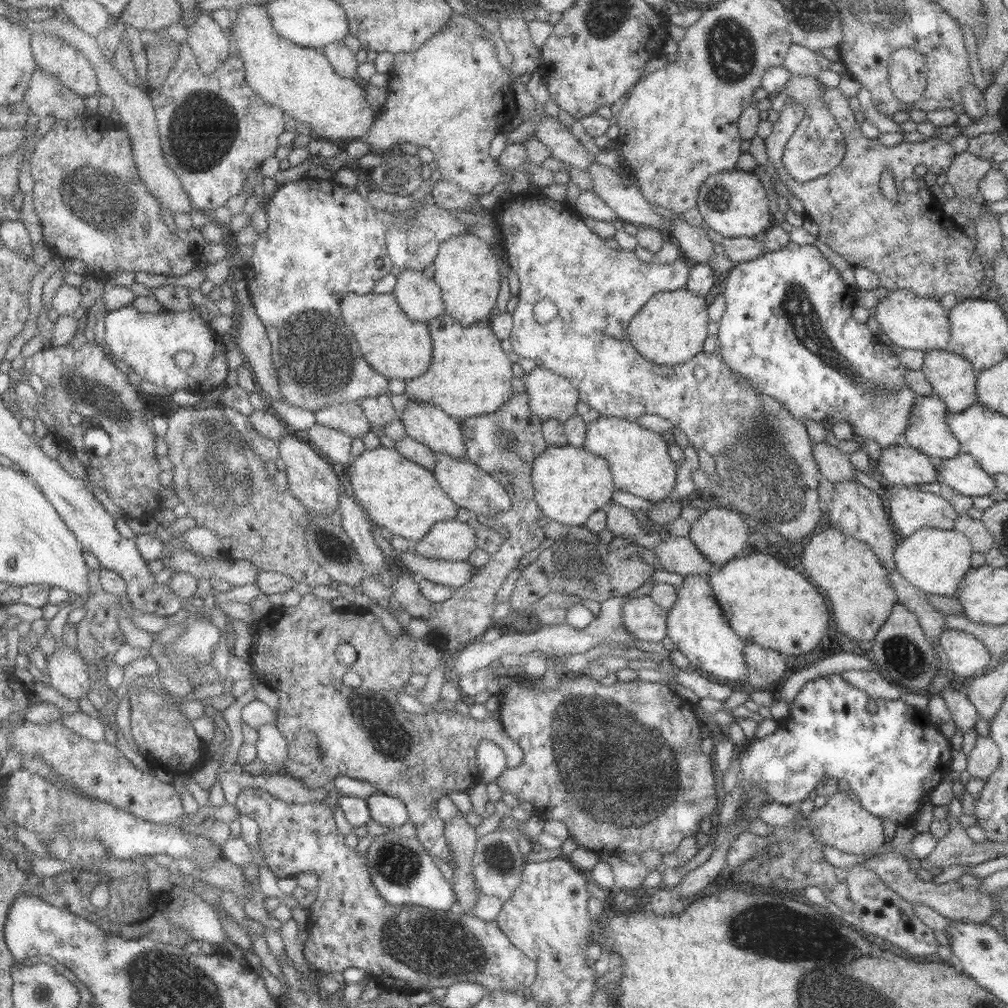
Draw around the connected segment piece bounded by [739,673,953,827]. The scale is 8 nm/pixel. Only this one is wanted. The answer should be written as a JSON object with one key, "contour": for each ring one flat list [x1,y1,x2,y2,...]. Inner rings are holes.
{"contour":[[827,674,817,679,810,680,800,689,798,696,789,705,789,715,778,722,778,728,771,734,760,739,760,741,749,743,744,755,740,759,740,772,739,777,748,779,751,783,756,783,757,787,760,787,773,802,779,802,780,804,794,804,802,803,808,794,812,790,818,790,821,787,821,780,831,776,836,780,846,780,848,786,858,795,859,803,866,809,866,811,872,813,872,815,886,819,886,821,894,821,896,825,908,825,913,827,916,820,919,818,918,811,922,808,925,802,925,798,930,798,929,794,944,780,945,775,951,770,950,761,952,756,952,745,950,739,944,736,940,732,939,726,929,720,926,713,920,709,906,704,906,702,900,700,884,700,883,698,872,699,862,689,854,688,844,677,838,674]]}

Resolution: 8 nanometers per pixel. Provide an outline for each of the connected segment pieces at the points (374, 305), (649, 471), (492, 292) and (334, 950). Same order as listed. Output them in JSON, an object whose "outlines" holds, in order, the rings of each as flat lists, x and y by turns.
{"outlines":[[[350,293,341,307,348,324,354,329,365,358,382,375,405,382,421,378,433,367,435,341,429,322,415,321,402,308,396,293]],[[599,416,596,421,588,423,585,447,586,450,609,461,617,490,630,492,634,496,640,496,644,500,657,503,668,498,674,487,676,487,677,463,669,455,669,444,664,441,661,433,646,429,638,421,630,421,619,417]],[[470,232,447,240,434,264,435,279,441,284,445,295,447,312,461,320,466,326,480,321,491,321,497,313,502,276,500,264,493,246,481,236]],[[252,787,242,791,236,808,259,824,266,863,278,878,294,878,302,872,316,872,319,875,318,899,310,909,310,936,305,952,308,961,320,971,340,976,344,971,357,967,370,972,380,986,398,986,400,978,408,980,408,974,412,974,410,968,413,968,416,990,434,990,442,986,448,989,459,982,476,982,487,986,492,992,516,990,522,993,526,989,532,990,538,980,538,962,518,948,498,921,484,920,460,908,436,911,419,904,394,906,386,901,374,883,369,852,361,854,346,846,346,836,338,830,334,810,327,801,289,803,267,789]]]}

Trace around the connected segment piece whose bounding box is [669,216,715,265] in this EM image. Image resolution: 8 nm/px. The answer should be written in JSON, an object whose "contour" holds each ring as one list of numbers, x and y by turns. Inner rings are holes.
{"contour":[[677,216,673,221,669,237,681,248,686,259,694,263,708,265,714,256,714,244,701,226,692,226]]}

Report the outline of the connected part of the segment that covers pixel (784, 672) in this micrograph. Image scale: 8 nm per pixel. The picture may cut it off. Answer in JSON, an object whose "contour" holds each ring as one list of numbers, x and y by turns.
{"contour":[[747,642,744,652,749,668,747,683,758,690,777,689,790,672,780,651]]}

